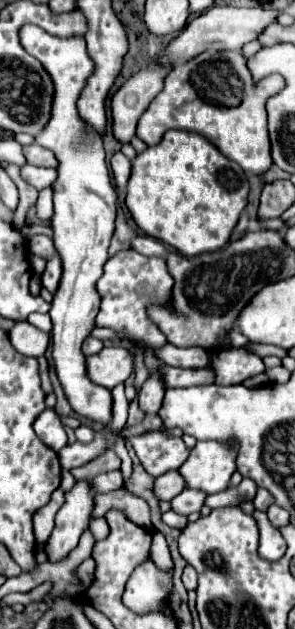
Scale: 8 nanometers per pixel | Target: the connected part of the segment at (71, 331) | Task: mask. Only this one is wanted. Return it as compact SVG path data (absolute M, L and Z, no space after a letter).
M27 24L20 29L20 42L26 48L28 54L32 54L36 60L42 62L44 70L50 74L52 82L54 82L54 98L52 98L52 114L50 114L50 122L46 124L46 128L36 136L36 142L48 150L54 152L54 156L58 158L58 178L54 180L52 192L54 192L54 216L52 216L52 230L54 230L54 246L62 258L62 280L60 286L54 294L52 300L52 310L50 310L50 318L52 318L52 358L54 358L54 368L58 374L58 380L64 388L64 394L70 402L70 406L74 408L76 414L90 418L94 422L100 424L110 424L112 422L112 396L108 388L102 388L94 382L90 382L86 378L86 358L80 352L80 346L84 342L84 338L90 334L90 330L94 328L94 318L98 314L100 308L100 296L96 292L96 280L102 276L102 266L108 260L108 246L110 246L110 238L114 234L114 218L116 218L116 192L114 186L110 182L110 174L104 162L104 146L102 146L102 138L100 134L86 122L82 120L82 116L78 114L76 102L86 86L86 78L90 78L90 74L94 72L94 60L90 58L88 50L86 50L86 40L84 36L72 36L72 38L58 38L52 36L48 32L44 32L40 27Z

